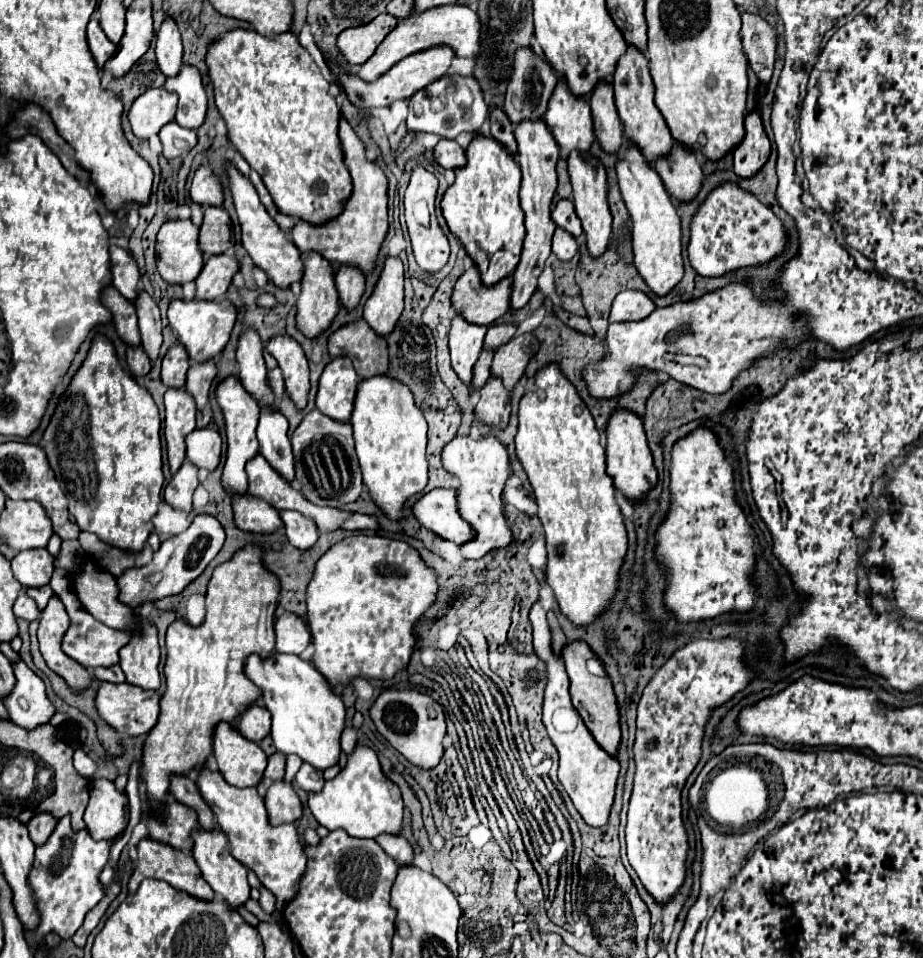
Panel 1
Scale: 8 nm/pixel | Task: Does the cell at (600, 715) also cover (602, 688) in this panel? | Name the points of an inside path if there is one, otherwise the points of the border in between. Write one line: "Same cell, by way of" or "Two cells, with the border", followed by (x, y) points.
Same cell, by way of (601, 702)

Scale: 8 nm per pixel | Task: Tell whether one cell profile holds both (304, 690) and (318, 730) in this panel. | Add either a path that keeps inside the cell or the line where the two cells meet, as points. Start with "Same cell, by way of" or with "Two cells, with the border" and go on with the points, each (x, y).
Same cell, by way of (305, 722)

